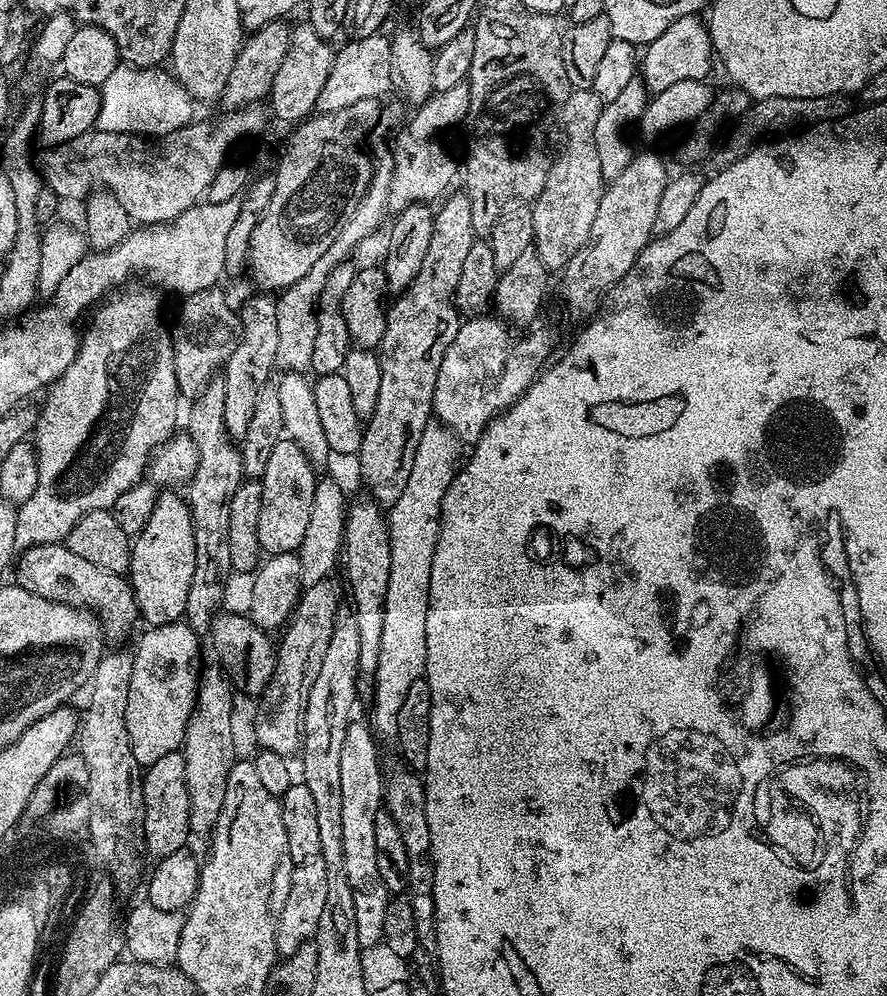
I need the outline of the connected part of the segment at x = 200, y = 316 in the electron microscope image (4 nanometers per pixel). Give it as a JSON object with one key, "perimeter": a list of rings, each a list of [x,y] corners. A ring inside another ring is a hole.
{"perimeter":[[[219,287],[198,290],[183,297],[180,317],[174,324],[174,347],[176,349],[176,381],[180,395],[195,398],[204,387],[223,369],[224,363],[234,354],[234,346],[240,344],[242,326],[240,313],[228,305]],[[188,396],[188,397],[187,397]]]}

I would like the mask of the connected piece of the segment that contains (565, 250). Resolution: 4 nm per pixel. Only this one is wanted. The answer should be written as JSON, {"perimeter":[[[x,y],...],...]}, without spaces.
{"perimeter":[[[577,88],[560,107],[558,128],[560,124],[560,153],[555,153],[549,163],[546,174],[546,186],[542,186],[542,194],[538,194],[531,205],[534,218],[534,234],[532,243],[538,258],[549,273],[559,273],[582,250],[586,238],[590,238],[590,226],[594,226],[594,214],[598,214],[598,202],[602,198],[606,181],[602,174],[602,166],[598,162],[598,146],[594,146],[594,126],[598,123],[598,114],[604,109],[605,101],[591,88]]]}

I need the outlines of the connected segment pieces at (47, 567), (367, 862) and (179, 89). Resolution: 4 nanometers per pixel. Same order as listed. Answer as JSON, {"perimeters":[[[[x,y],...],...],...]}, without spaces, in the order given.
{"perimeters":[[[[63,543],[59,544],[39,544],[33,548],[23,549],[18,556],[18,564],[20,560],[20,569],[17,570],[15,579],[18,581],[21,588],[30,590],[30,594],[38,594],[38,598],[46,598],[47,600],[53,600],[54,602],[62,602],[63,604],[70,604],[73,608],[87,608],[88,611],[96,613],[100,618],[100,627],[103,628],[105,637],[109,641],[120,640],[116,642],[124,642],[124,639],[132,632],[132,627],[135,626],[136,620],[138,624],[138,613],[136,610],[136,599],[132,593],[132,585],[127,579],[119,572],[111,572],[110,570],[102,570],[102,566],[94,566],[94,562],[86,562],[86,558],[78,558],[78,554],[74,554]]],[[[352,722],[348,725],[346,739],[342,742],[338,779],[342,782],[342,854],[346,862],[346,879],[350,882],[350,894],[354,896],[354,922],[358,930],[358,942],[361,949],[368,950],[383,941],[390,893],[378,874],[378,851],[377,843],[374,842],[374,820],[384,802],[386,776],[383,771],[380,773],[377,737],[373,729],[365,724]]],[[[121,62],[99,87],[100,109],[95,127],[102,132],[131,132],[134,136],[159,138],[197,119],[198,102],[163,67],[134,68]]]]}

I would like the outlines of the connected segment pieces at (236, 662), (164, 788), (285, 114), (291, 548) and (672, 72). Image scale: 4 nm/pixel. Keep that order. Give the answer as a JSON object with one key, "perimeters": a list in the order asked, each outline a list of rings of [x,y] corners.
{"perimeters":[[[[221,610],[212,620],[210,637],[212,648],[221,660],[223,671],[230,677],[237,693],[245,692],[248,696],[259,698],[263,696],[274,670],[276,669],[276,654],[278,651],[269,633],[259,628],[247,615]]],[[[183,751],[171,752],[143,769],[144,781],[144,847],[149,857],[161,860],[189,843],[190,794],[186,786]]],[[[300,22],[292,28],[290,46],[286,56],[282,58],[282,66],[278,66],[278,74],[274,74],[274,86],[270,93],[270,112],[280,120],[302,122],[317,111],[318,94],[322,94],[322,86],[326,86],[326,78],[330,78],[330,66],[334,55],[333,45],[324,40],[306,22]]],[[[282,438],[270,454],[270,463],[259,482],[262,486],[262,510],[258,514],[258,542],[261,553],[273,556],[296,552],[309,524],[317,471],[293,440]]],[[[699,15],[683,16],[678,22],[670,22],[654,42],[650,42],[642,52],[642,79],[649,93],[655,94],[674,86],[674,82],[687,80],[707,81],[708,71],[714,68],[712,40],[708,37],[708,25]]]]}

